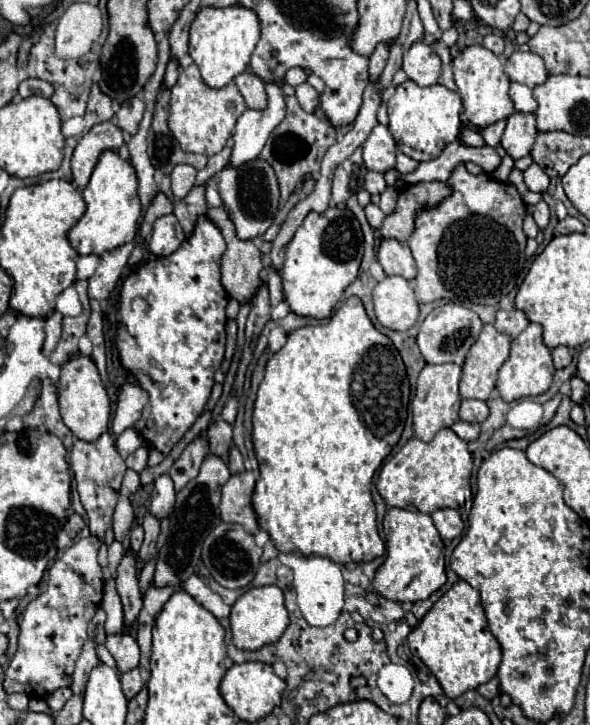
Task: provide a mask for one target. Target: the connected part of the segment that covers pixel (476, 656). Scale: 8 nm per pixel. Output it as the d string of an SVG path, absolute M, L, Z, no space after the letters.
M459 579L409 633L409 649L429 667L449 699L457 699L465 691L487 683L497 675L501 663L501 647L487 625L479 591L463 579Z

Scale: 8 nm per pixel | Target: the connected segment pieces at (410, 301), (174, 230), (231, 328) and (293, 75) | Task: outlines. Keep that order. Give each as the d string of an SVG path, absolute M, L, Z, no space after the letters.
M393 275L379 281L373 289L375 315L381 325L395 331L407 331L417 323L419 303L407 279Z
M171 213L171 215L163 215L155 221L153 239L149 243L149 249L153 255L165 257L165 255L171 255L173 251L177 251L183 241L185 241L185 233L183 233L177 217Z
M227 321L227 347L225 347L225 359L231 359L233 351L235 351L235 337L237 337L237 325L235 321Z
M293 67L293 69L289 69L287 75L285 75L285 83L293 85L293 87L297 87L297 85L301 85L301 83L305 83L305 81L307 81L307 75L305 75L305 71L303 71L301 67Z

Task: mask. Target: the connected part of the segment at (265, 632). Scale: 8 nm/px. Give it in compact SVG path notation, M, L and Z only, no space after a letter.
M253 587L247 593L243 593L235 605L231 607L231 635L233 635L233 645L237 649L245 651L257 651L267 643L277 643L279 635L289 625L289 615L283 603L283 591L279 587Z

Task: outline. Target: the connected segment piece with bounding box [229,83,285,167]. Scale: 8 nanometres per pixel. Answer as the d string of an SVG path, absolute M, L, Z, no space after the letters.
M267 83L269 105L263 111L247 109L237 125L233 135L233 151L229 157L231 167L241 167L243 163L255 161L271 135L271 131L283 121L285 117L285 95L275 83Z

